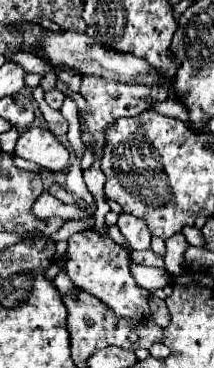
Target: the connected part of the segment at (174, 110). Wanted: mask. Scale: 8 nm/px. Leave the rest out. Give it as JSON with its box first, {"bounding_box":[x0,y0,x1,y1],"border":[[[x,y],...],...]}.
{"bounding_box":[155,99,187,123],"border":[[[167,99],[163,103],[157,103],[155,105],[155,111],[163,113],[163,115],[169,115],[169,117],[183,119],[187,123],[187,111],[185,111],[185,107],[179,101],[175,101],[175,99]]]}

